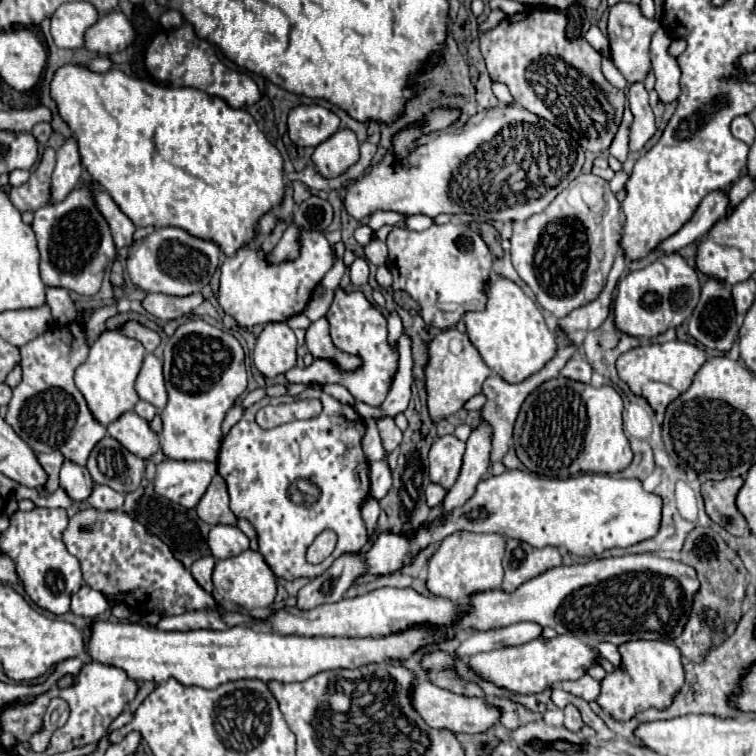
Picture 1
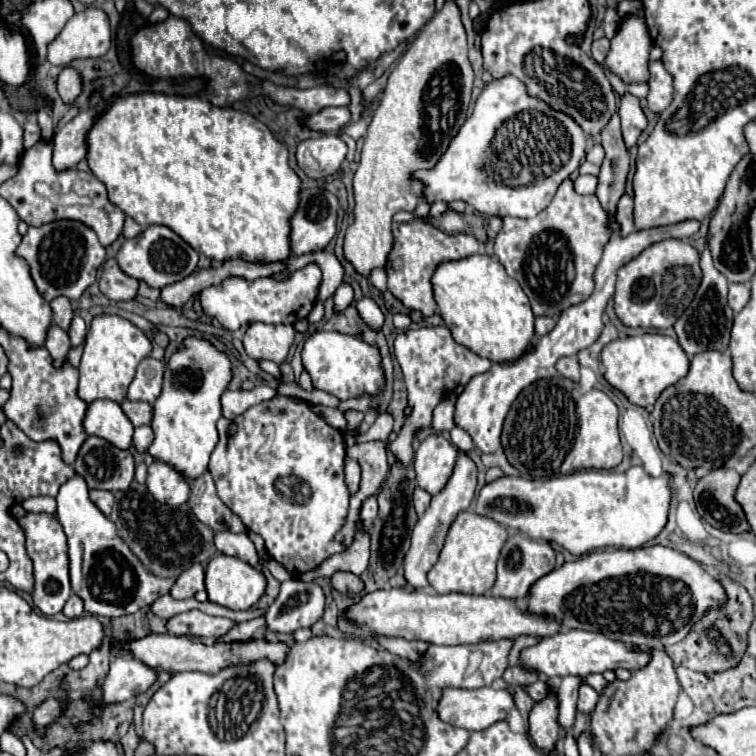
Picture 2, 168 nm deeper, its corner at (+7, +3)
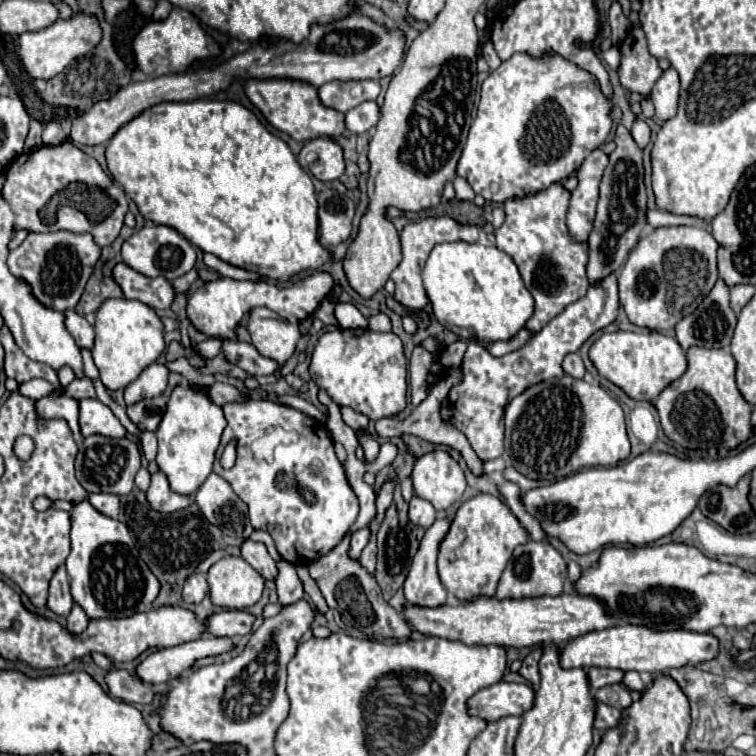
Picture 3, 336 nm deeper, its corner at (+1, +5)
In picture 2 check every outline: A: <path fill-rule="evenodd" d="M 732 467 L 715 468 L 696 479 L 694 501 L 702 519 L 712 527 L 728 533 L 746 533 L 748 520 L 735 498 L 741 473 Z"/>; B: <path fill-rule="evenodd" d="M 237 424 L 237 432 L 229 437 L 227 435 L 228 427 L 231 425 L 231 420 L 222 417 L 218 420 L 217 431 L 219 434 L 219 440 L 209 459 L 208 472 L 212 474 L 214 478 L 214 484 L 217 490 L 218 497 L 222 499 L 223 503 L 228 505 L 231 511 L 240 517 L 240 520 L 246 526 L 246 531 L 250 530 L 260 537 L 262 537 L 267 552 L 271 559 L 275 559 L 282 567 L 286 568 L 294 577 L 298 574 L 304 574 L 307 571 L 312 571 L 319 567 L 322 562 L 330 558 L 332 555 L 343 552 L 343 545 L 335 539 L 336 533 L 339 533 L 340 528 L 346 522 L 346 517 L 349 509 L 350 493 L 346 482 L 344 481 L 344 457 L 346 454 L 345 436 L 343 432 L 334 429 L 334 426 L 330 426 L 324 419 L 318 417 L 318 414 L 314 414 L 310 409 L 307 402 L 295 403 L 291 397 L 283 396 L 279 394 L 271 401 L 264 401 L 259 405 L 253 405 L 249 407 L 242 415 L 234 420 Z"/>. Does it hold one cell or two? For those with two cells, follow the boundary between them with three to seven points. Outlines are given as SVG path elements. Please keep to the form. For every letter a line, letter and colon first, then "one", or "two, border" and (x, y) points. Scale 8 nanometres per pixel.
A: one
B: one

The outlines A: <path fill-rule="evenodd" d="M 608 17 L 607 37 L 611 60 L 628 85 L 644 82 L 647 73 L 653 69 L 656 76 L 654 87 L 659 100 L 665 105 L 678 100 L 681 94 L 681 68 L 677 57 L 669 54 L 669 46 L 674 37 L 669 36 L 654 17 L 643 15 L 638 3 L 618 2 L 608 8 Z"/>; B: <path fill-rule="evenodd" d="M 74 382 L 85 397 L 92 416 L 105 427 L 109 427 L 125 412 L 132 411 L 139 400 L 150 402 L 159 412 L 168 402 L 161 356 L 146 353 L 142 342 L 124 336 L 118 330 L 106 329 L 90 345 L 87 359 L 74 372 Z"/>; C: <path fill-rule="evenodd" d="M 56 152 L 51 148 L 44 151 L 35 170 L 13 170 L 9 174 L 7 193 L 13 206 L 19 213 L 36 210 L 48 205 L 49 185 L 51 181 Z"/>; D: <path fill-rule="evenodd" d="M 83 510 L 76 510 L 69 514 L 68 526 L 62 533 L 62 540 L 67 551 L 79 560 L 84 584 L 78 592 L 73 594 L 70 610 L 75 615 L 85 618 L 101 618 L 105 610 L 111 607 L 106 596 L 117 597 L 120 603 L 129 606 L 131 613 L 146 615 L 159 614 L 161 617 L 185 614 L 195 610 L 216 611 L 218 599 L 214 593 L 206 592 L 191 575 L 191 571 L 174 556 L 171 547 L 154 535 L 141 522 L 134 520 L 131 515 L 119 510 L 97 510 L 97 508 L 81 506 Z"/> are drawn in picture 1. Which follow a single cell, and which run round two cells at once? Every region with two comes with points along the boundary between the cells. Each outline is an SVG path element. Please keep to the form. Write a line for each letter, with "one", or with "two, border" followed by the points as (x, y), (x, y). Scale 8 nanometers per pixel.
A: two, border (659, 26), (654, 31), (649, 43), (648, 52), (652, 68)
B: two, border (146, 353), (143, 356), (140, 370), (133, 386), (140, 399)
C: two, border (30, 171), (29, 177), (24, 183), (9, 187)
D: two, border (84, 583), (95, 589), (106, 595)

